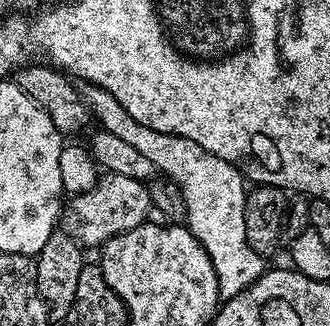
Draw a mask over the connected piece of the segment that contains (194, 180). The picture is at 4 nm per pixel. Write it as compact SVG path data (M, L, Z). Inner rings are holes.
M86 87L83 95L96 123L98 120L101 123L98 125L104 131L135 146L139 154L146 156L156 166L162 177L180 186L183 202L187 202L188 230L207 250L215 266L215 278L219 282L222 297L239 296L246 292L266 272L267 260L251 250L247 242L247 222L243 222L247 184L243 173L223 162L223 158L215 158L215 154L203 150L197 142L191 142L191 138L163 134L135 122L135 118L123 110L116 98L102 88Z

